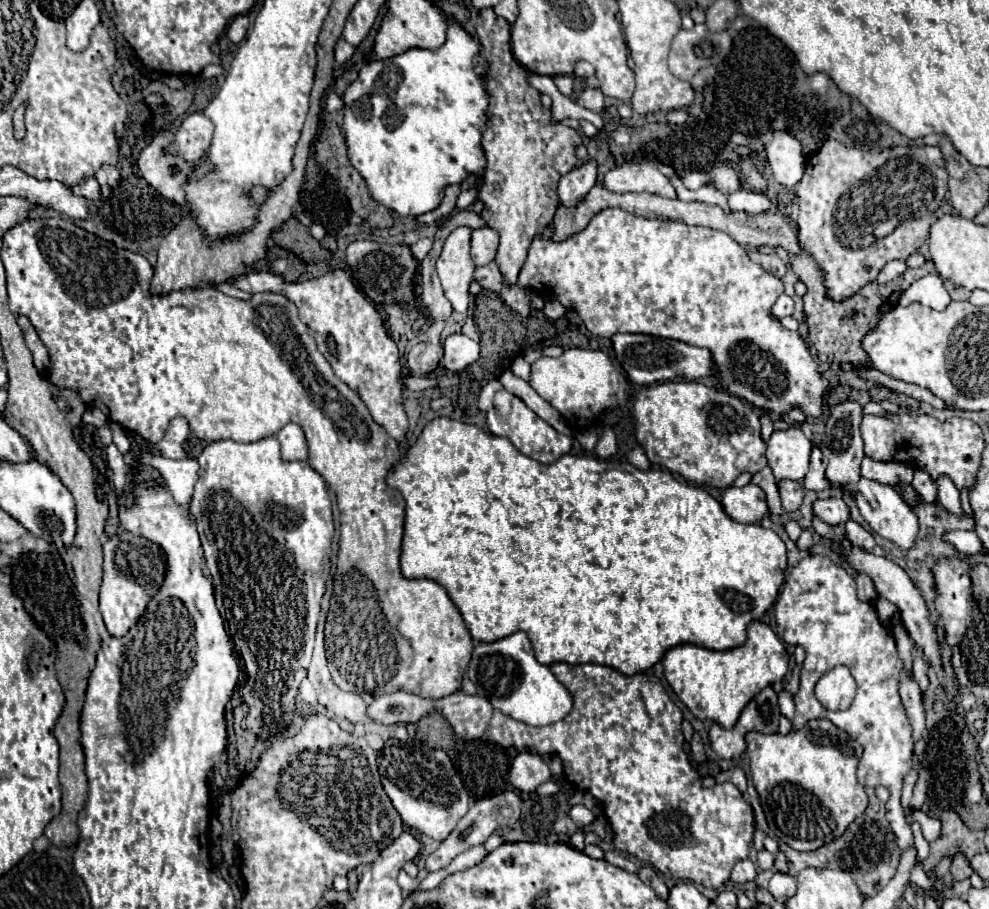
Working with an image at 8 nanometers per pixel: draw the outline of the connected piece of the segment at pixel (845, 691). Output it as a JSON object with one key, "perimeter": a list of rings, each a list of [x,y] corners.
{"perimeter":[[[844,666],[832,668],[816,684],[816,698],[828,710],[844,710],[856,696],[856,680]]]}

